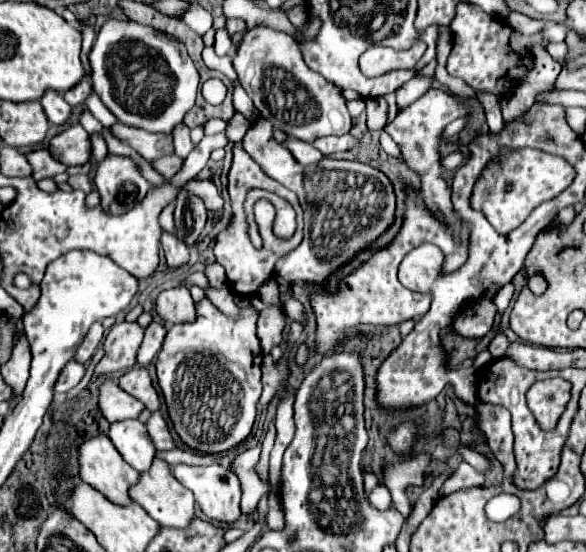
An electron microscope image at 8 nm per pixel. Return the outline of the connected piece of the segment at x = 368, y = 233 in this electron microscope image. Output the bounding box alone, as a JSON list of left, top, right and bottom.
[242,120,394,288]

